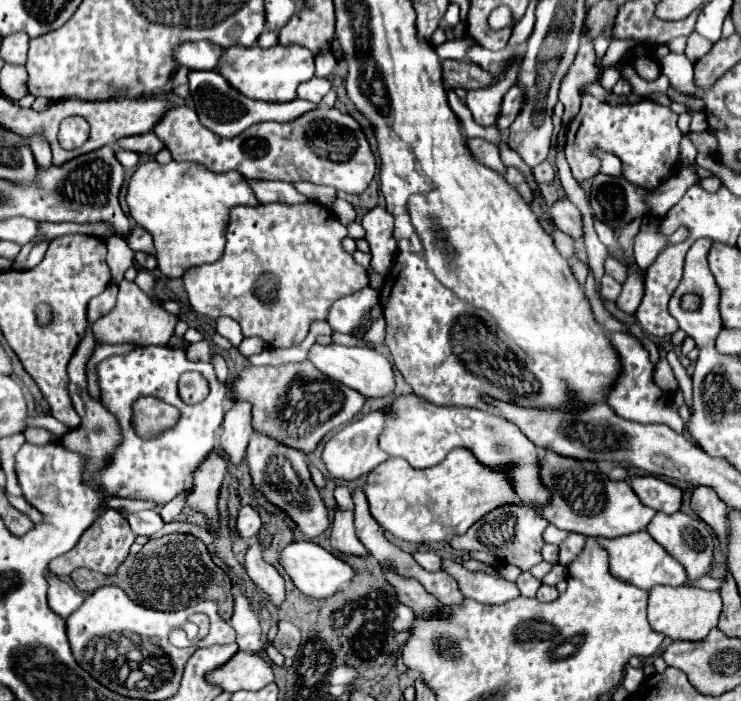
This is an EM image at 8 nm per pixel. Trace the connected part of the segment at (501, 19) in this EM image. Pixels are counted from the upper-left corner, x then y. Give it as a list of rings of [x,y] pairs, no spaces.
[[[499,6],[491,12],[488,23],[493,30],[509,27],[513,23],[511,10],[507,6]]]

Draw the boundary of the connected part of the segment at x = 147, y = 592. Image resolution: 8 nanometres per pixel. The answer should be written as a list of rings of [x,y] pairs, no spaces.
[[[174,532],[162,538],[148,540],[148,544],[144,544],[144,548],[138,554],[130,554],[126,558],[126,562],[120,566],[118,574],[114,576],[106,576],[88,568],[78,568],[72,572],[72,580],[76,588],[86,594],[106,584],[120,586],[132,598],[132,602],[150,610],[184,610],[196,602],[212,600],[218,604],[218,614],[222,620],[232,618],[234,598],[232,598],[230,578],[228,574],[224,574],[222,568],[218,568],[212,562],[206,544],[192,534]]]

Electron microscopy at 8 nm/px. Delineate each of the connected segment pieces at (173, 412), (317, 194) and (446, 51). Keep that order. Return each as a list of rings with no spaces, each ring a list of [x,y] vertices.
[[[152,396],[138,398],[132,410],[132,426],[136,428],[136,434],[142,438],[160,436],[162,432],[170,430],[180,418],[180,412],[174,406]]]
[[[294,182],[294,188],[300,194],[304,194],[308,200],[318,202],[318,204],[324,204],[324,206],[330,206],[334,202],[334,196],[336,196],[336,190],[334,188],[316,186],[312,182]]]
[[[464,36],[462,40],[454,40],[454,42],[444,42],[444,44],[440,44],[440,46],[436,48],[436,54],[438,54],[440,60],[446,60],[446,58],[458,60],[458,58],[464,58],[464,56],[466,56],[468,46],[472,46],[472,44],[474,44],[474,40],[472,40],[470,36]]]

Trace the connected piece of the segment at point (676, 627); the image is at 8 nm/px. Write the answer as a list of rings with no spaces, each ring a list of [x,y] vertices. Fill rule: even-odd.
[[[654,586],[648,600],[648,622],[656,632],[672,640],[702,640],[718,624],[722,598],[718,592],[708,592],[694,586]]]

